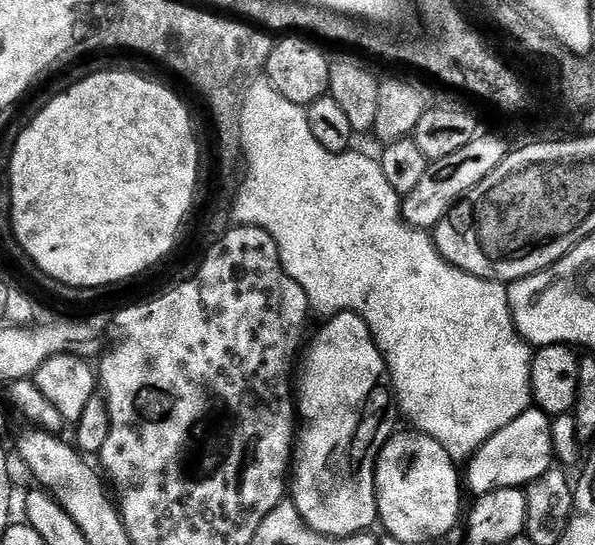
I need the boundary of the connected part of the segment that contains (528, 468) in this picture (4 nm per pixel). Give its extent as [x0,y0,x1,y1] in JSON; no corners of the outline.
[466,409,554,497]

